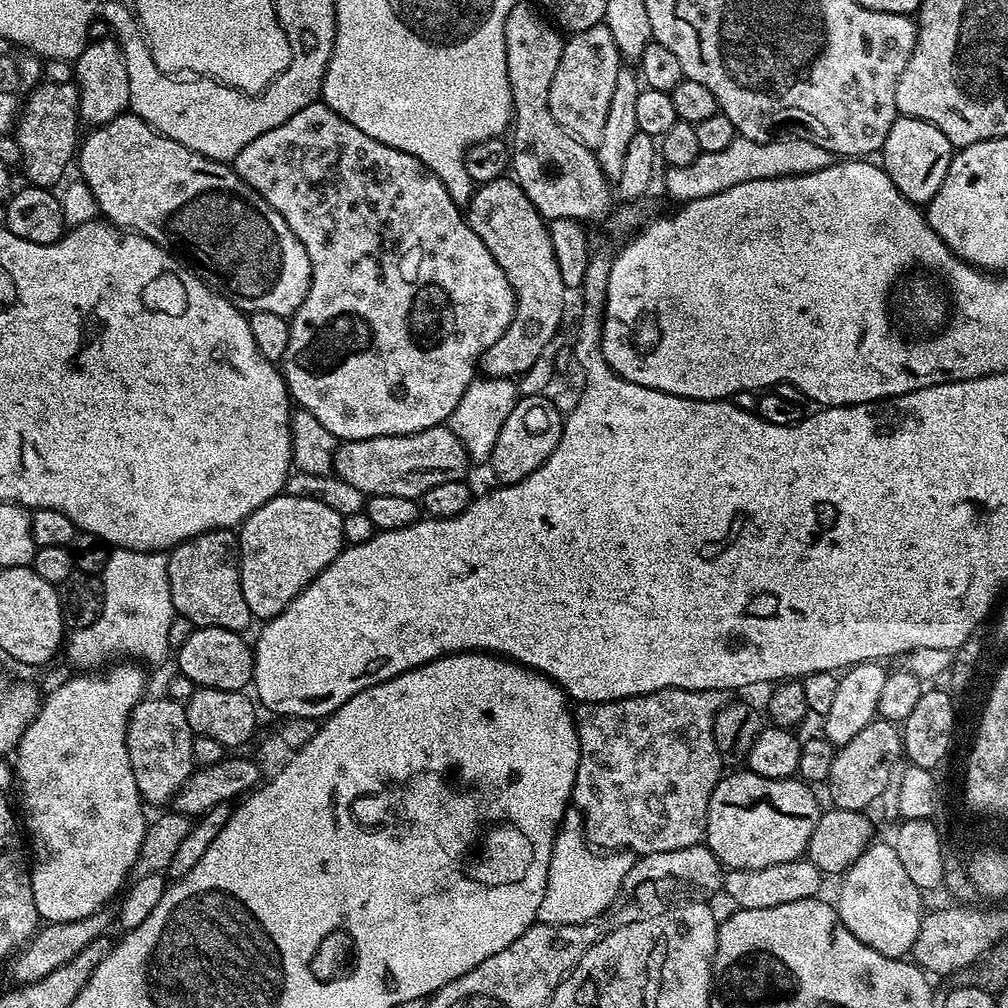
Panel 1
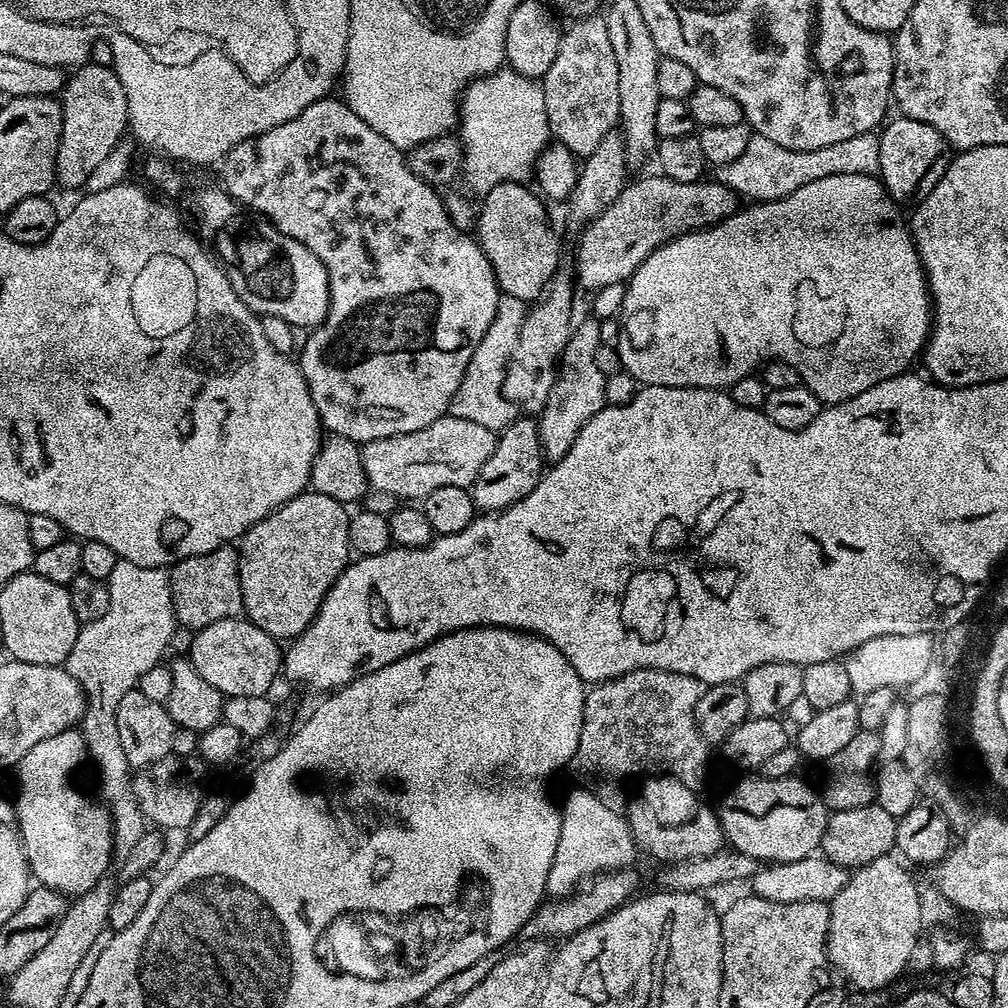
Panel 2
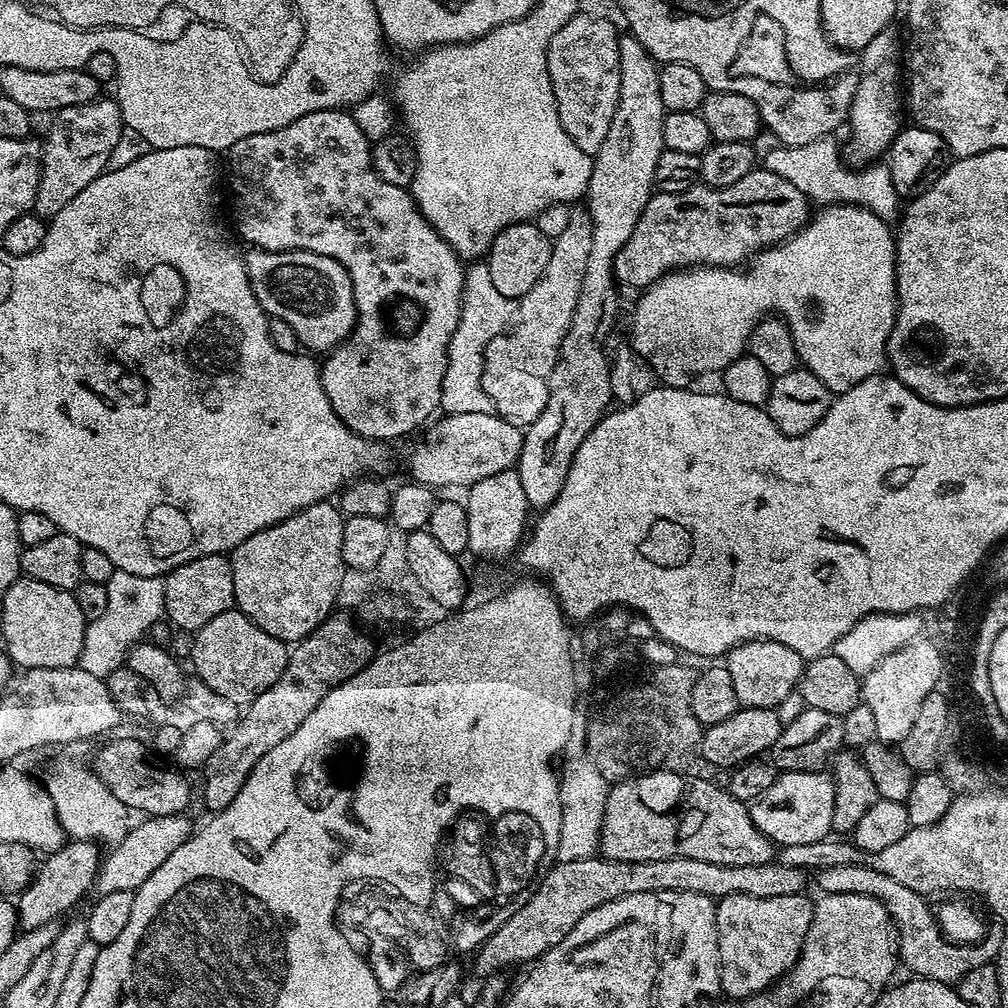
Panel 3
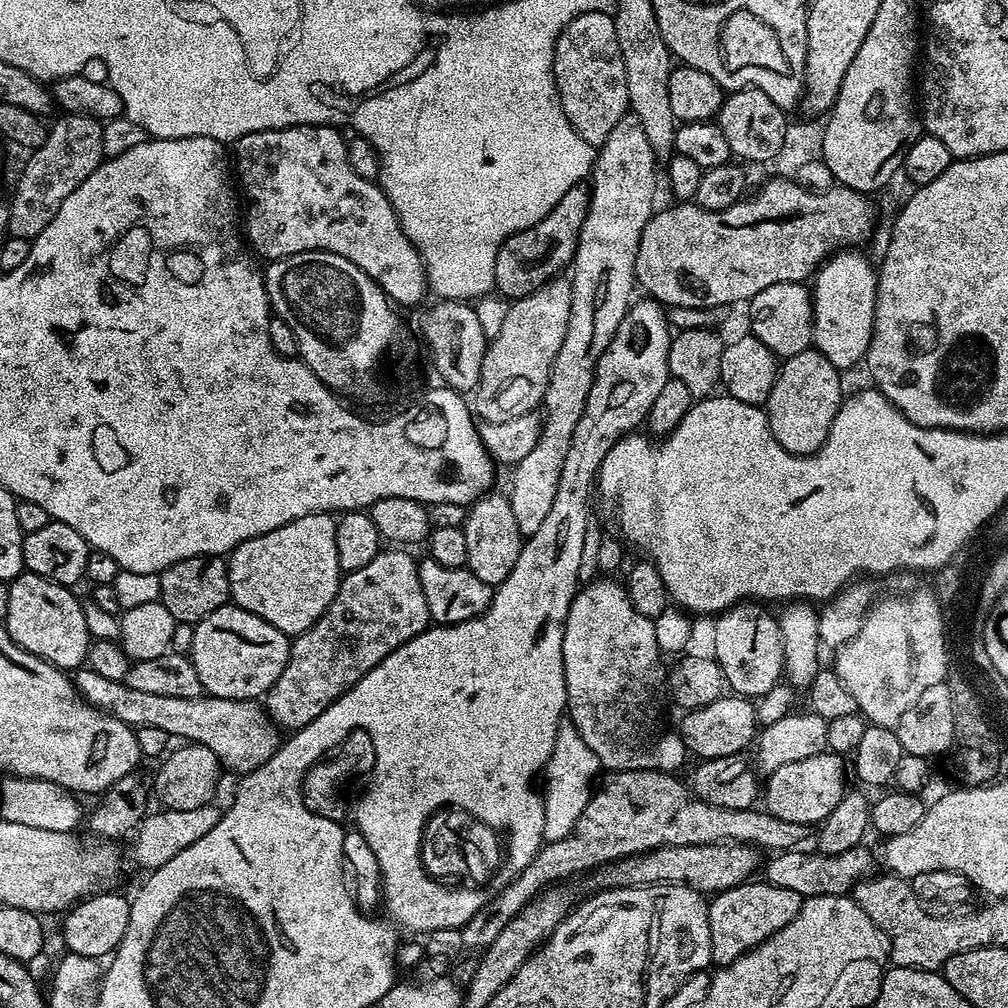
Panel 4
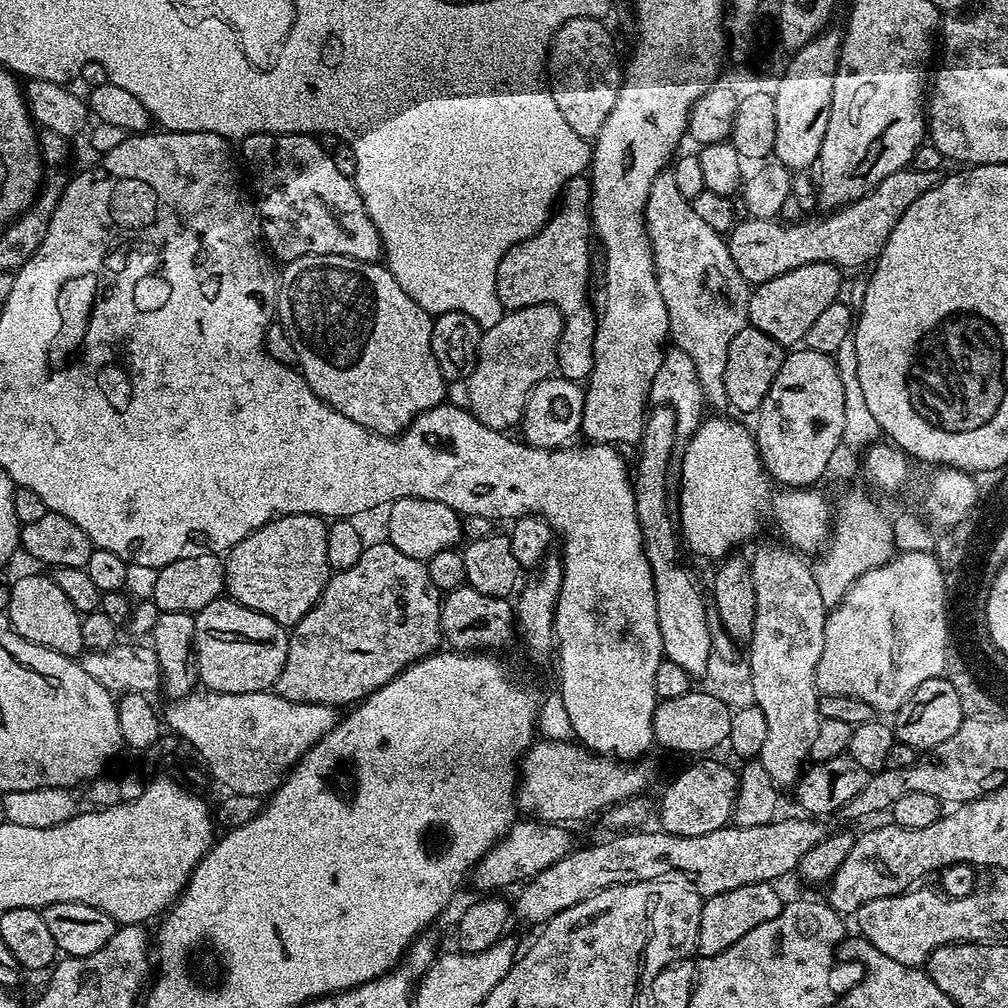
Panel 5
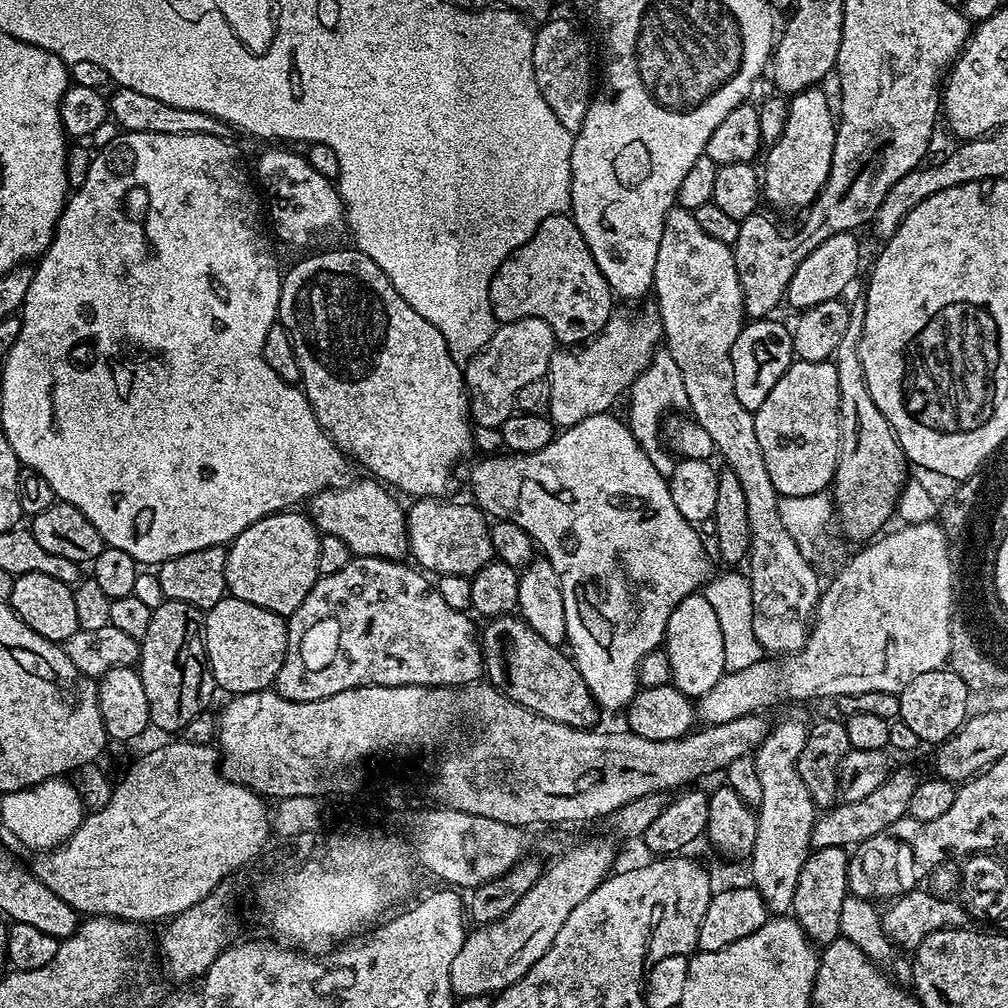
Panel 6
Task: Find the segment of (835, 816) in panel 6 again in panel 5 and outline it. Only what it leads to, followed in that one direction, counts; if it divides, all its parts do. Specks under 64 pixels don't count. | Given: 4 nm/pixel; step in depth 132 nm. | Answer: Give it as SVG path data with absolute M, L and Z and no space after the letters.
M777 818L769 824L762 826L725 826L714 830L710 834L698 834L697 836L679 836L663 830L656 832L640 832L644 830L624 830L619 834L612 834L609 840L601 844L588 844L585 848L573 847L567 856L564 856L554 866L546 866L537 876L533 876L519 889L514 902L514 916L524 924L536 924L543 926L561 912L586 898L590 898L596 892L607 888L613 888L619 884L633 884L634 882L650 882L651 880L666 880L679 878L685 884L691 884L693 890L702 898L722 894L726 890L738 890L738 886L750 886L751 884L766 884L777 882L787 872L795 873L799 869L803 856L813 846L818 846L826 835L821 821L816 818L804 818L808 820L783 820Z

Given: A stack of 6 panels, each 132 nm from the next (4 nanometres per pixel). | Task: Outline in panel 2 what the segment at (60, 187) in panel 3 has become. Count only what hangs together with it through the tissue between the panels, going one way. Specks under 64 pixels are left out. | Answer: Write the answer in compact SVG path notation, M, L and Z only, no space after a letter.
M94 63L79 65L67 79L61 92L62 138L58 142L56 184L64 188L83 189L90 174L104 161L106 154L126 136L128 103L122 82L114 68Z

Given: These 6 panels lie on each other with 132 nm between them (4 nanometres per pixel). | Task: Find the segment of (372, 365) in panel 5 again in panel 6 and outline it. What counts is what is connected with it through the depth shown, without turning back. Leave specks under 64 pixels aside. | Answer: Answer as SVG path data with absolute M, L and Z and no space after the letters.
M355 246L336 248L333 252L320 252L317 256L308 256L300 260L292 269L283 273L280 281L279 323L290 334L294 354L300 367L299 383L302 385L304 397L310 402L318 422L324 427L324 433L336 443L341 452L356 460L364 468L369 468L377 481L391 486L397 493L405 492L408 498L444 498L449 495L448 487L452 484L452 466L472 448L473 421L470 419L468 394L464 387L464 373L461 365L450 354L446 346L446 338L411 308L402 302L402 294L390 286L390 278L378 270L378 266L366 254L362 254Z

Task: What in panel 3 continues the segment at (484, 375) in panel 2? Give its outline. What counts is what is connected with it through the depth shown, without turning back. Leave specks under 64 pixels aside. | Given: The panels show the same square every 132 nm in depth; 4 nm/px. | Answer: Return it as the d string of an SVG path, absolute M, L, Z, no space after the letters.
M473 261L465 271L463 298L460 306L460 316L458 326L451 336L448 346L447 368L444 371L442 380L442 395L440 397L439 409L447 415L454 413L488 413L492 411L493 403L482 390L482 370L485 368L485 348L498 336L505 331L511 324L512 316L515 312L515 301L512 301L504 294L499 293L491 275L487 261Z

